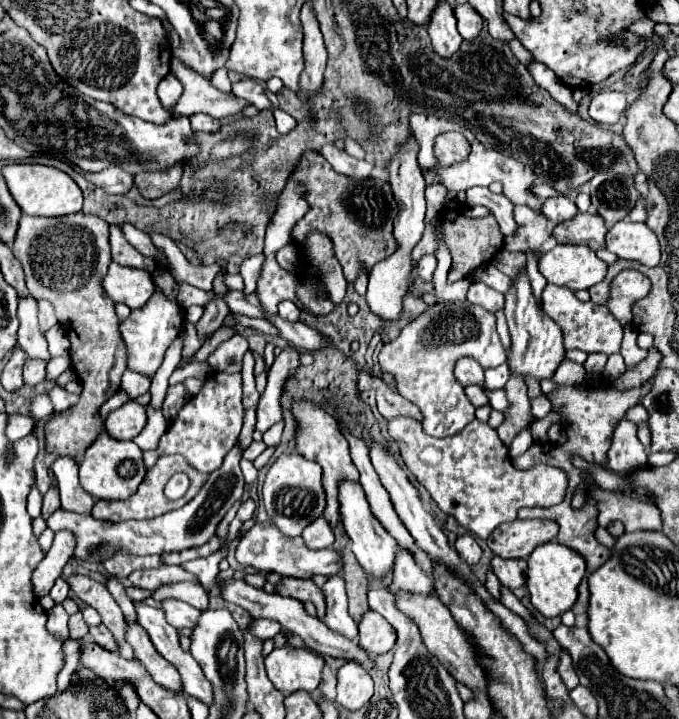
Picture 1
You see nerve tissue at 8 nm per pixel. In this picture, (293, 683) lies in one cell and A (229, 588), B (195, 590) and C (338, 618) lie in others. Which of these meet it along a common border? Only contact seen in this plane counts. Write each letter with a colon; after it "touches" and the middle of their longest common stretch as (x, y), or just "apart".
A: touches (315, 651)
B: apart
C: apart

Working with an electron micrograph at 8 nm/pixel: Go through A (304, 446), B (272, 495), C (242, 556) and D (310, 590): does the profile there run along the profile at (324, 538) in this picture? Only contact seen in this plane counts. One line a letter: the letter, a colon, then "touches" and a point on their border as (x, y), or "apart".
A: touches (328, 521)
B: touches (309, 523)
C: touches (311, 547)
D: apart

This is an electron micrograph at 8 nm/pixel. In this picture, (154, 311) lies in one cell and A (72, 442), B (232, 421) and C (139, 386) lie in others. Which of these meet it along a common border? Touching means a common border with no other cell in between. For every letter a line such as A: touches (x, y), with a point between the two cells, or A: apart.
A: touches (125, 345)
B: apart
C: touches (139, 374)

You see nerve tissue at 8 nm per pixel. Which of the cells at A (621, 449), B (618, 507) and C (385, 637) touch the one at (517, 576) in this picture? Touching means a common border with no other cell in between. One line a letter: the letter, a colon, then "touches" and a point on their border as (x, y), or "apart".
A: apart
B: apart
C: apart

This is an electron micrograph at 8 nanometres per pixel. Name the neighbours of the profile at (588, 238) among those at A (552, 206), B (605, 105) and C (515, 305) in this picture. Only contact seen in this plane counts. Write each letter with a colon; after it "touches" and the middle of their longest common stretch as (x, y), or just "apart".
A: touches (565, 220)
B: apart
C: apart

